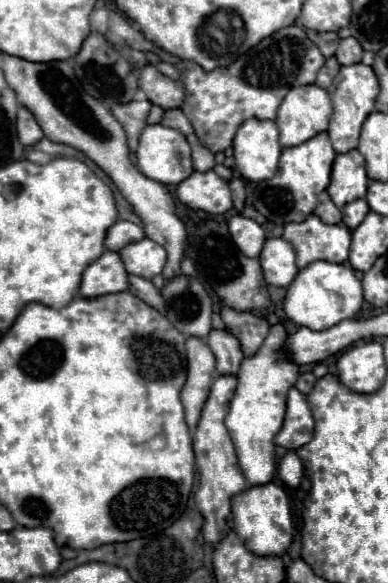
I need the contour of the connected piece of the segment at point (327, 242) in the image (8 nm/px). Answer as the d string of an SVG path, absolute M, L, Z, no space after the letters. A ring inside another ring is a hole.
M314 214L300 224L284 226L282 238L296 250L296 266L304 268L310 262L326 260L342 264L348 260L350 230L344 224L324 224Z

